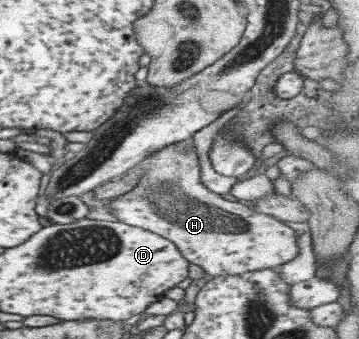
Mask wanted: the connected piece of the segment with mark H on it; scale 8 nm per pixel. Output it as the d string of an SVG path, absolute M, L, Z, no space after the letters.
M192 140L166 145L134 166L130 171L141 169L144 175L132 190L112 198L111 214L118 222L154 232L171 241L182 257L200 266L206 276L276 268L298 255L296 235L284 222L252 211L244 201L223 199L200 184Z

